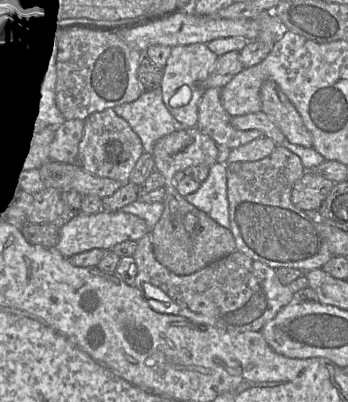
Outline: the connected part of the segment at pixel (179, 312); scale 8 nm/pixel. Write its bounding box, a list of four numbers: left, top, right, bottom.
[133,232,294,333]

